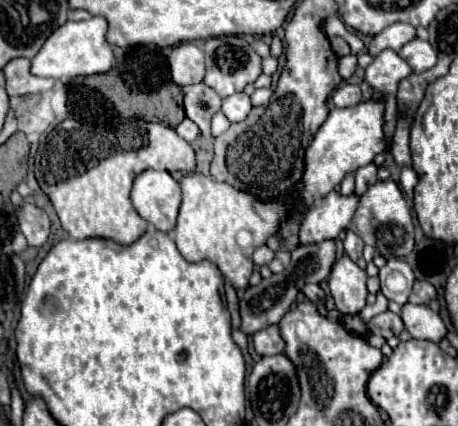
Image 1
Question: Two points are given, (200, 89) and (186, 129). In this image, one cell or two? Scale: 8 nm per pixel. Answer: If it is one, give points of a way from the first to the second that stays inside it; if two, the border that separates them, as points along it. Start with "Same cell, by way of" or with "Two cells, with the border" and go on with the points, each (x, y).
Two cells, with the border (185, 117), (188, 117), (190, 120), (192, 120), (193, 123), (197, 124), (197, 127), (200, 127), (201, 135)

